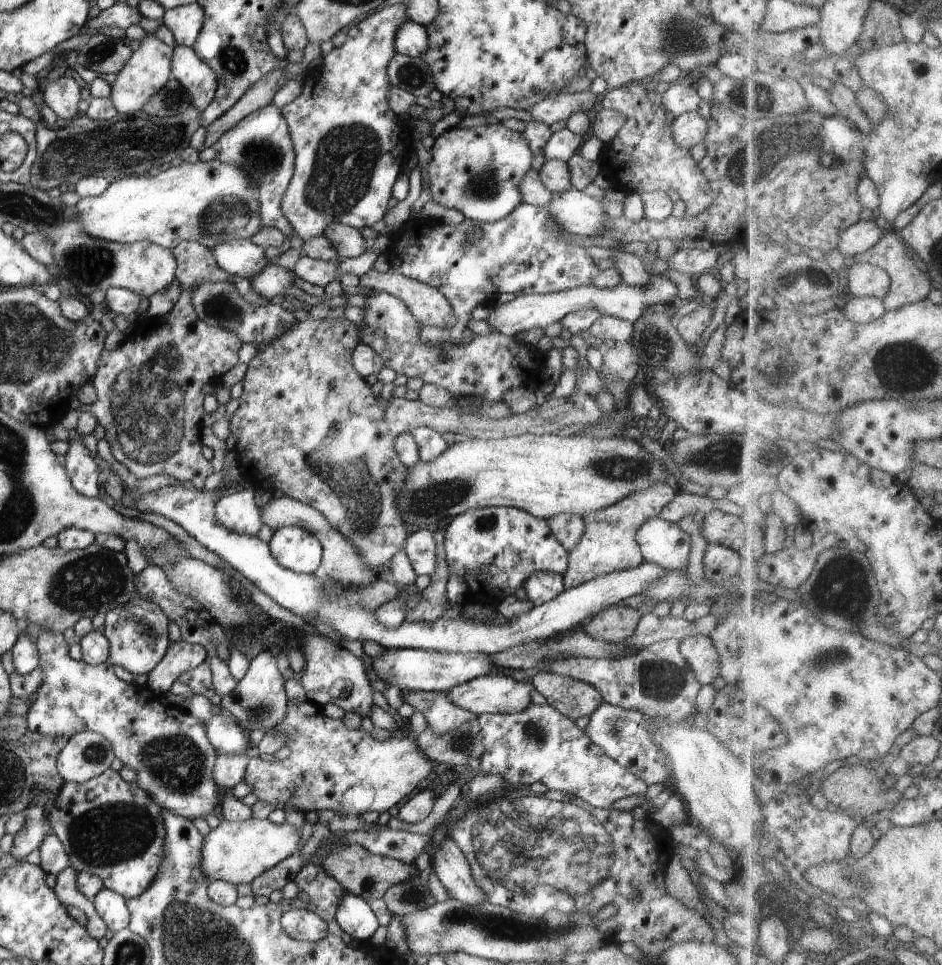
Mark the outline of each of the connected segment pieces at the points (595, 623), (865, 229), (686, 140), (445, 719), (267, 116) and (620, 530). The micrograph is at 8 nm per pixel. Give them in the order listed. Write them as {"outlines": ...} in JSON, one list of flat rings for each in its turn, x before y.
{"outlines":[[[612,605,595,614,583,629,609,643,628,641,634,636,642,614,631,607]],[[873,217,869,221,860,221,852,225,842,236,840,251,845,256,858,256,876,246,885,233,884,228]],[[698,112,682,113,673,120,674,142,680,148,691,149,703,142,708,125]],[[402,691,404,702,422,712,433,733,438,736,449,734,466,721,478,718,477,714,454,704,447,691]],[[272,102,246,115,219,138,218,148,220,152,216,159,247,170,251,179,258,185,263,226,276,227,285,235,292,236,292,225,282,214,280,203,294,172,295,152,286,119,282,116,279,106]],[[673,482,658,483,648,490,632,493,604,510,582,516,585,520,585,531,574,550,568,553,568,566,563,574,565,590,614,571,633,569,644,561,635,539,636,531,649,518,658,517,662,507,666,506,679,490]]]}

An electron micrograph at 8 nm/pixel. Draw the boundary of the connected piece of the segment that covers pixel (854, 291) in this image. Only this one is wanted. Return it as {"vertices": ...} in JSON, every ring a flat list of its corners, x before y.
{"vertices":[[856,262,853,267,848,268,848,274,849,297,875,296,884,299,891,291,893,283,891,274,874,263]]}

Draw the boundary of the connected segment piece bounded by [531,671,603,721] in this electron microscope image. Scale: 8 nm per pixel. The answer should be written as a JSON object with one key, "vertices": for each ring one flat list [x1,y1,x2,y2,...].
{"vertices":[[540,671,531,683,546,698,548,705,573,721,590,716,603,703,599,690,570,677]]}

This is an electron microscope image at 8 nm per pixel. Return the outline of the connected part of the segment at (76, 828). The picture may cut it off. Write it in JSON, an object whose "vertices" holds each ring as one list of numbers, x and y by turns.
{"vertices":[[110,768,83,783,65,782,55,802,48,815,51,832,64,845,76,872,84,871,99,876,104,887,117,892,126,900,140,896,152,884,165,854,167,830,161,808,134,781,124,781,118,771]]}

